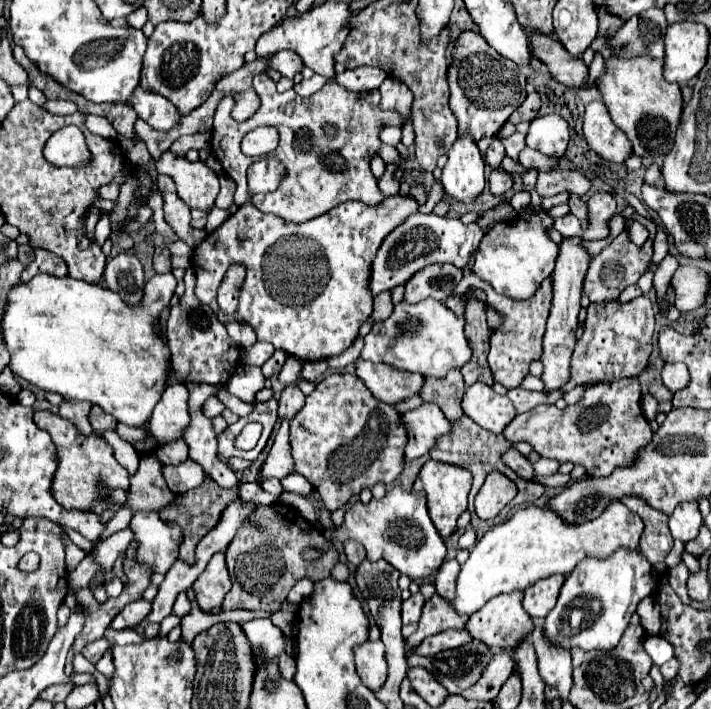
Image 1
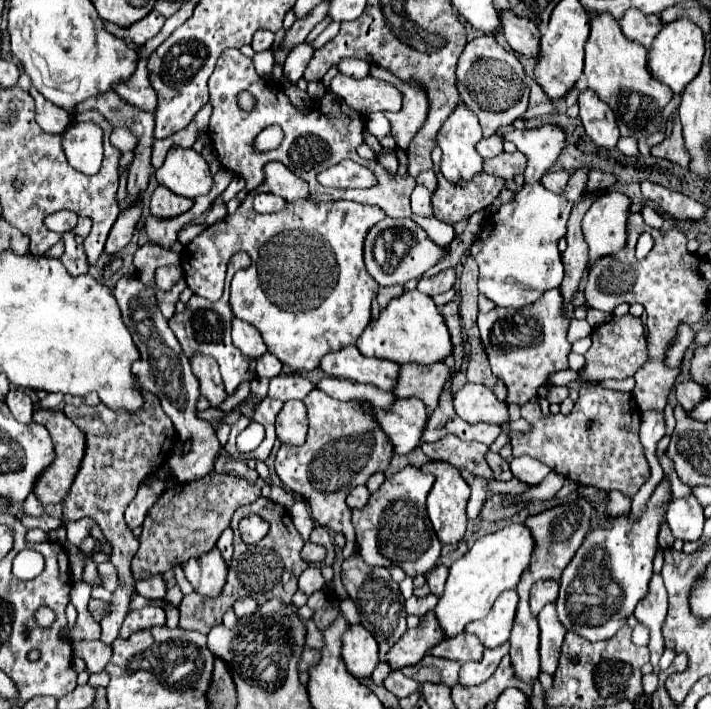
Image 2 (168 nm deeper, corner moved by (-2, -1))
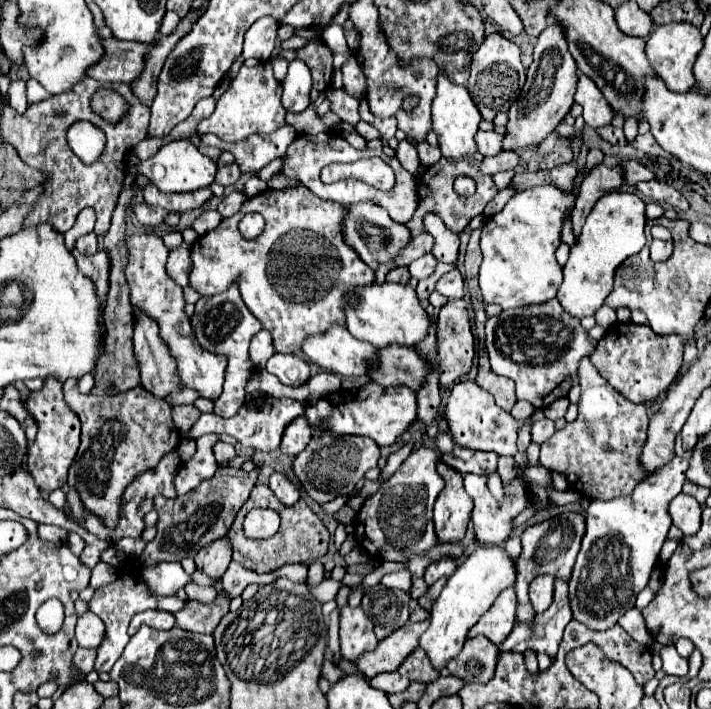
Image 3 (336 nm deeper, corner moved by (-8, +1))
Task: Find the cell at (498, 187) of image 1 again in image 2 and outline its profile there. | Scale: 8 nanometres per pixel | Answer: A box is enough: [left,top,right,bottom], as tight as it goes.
[484,151,528,181]

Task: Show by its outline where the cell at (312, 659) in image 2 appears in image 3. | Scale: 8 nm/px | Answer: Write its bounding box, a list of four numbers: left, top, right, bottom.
[321,659,346,683]

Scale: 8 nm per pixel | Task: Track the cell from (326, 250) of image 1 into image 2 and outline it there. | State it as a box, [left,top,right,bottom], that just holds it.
[182,161,386,371]

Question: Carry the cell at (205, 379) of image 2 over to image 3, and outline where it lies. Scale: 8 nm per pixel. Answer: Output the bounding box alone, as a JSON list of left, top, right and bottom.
[124,233,226,401]

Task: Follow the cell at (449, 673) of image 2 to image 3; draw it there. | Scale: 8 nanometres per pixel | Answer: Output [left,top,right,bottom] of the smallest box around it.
[398,647,440,683]

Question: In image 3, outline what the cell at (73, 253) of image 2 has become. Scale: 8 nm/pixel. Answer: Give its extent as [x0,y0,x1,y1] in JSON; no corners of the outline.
[76,231,98,255]

